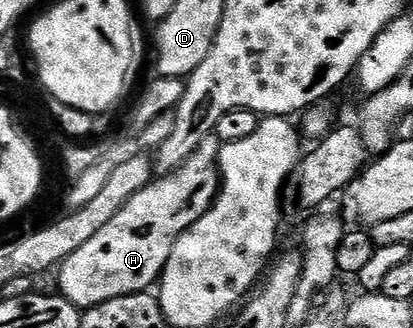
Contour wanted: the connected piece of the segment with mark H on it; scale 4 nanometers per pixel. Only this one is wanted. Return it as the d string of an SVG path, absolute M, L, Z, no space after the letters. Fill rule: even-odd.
M205 146L198 154L193 154L178 170L170 172L166 178L154 177L148 186L142 188L131 200L127 200L124 208L117 213L115 220L103 224L83 248L76 250L70 258L60 263L61 290L60 297L68 300L71 305L78 308L98 306L107 300L115 300L119 296L128 294L140 294L150 289L149 285L156 283L165 270L169 259L169 249L173 247L173 241L203 212L207 212L217 198L217 191L221 185L219 167L215 161L214 147Z

